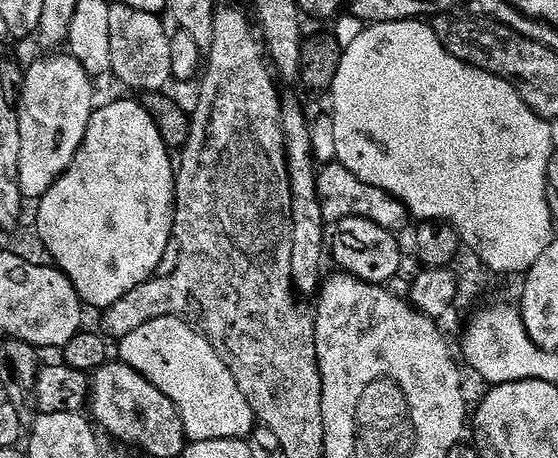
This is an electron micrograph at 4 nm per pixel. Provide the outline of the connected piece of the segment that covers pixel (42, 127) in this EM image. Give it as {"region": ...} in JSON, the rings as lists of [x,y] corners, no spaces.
{"region":[[[53,52],[50,54],[53,54],[50,58],[41,58],[38,62],[30,64],[29,71],[26,74],[24,71],[23,81],[19,86],[19,97],[17,99],[17,119],[19,120],[19,140],[21,141],[21,147],[19,148],[19,184],[21,185],[21,197],[25,200],[29,200],[29,198],[33,198],[32,200],[41,199],[60,180],[62,174],[65,173],[65,169],[75,160],[75,156],[83,144],[83,136],[87,132],[87,124],[91,120],[95,109],[95,101],[93,102],[94,79],[83,68],[83,64],[73,58],[73,55],[68,52]]]}

